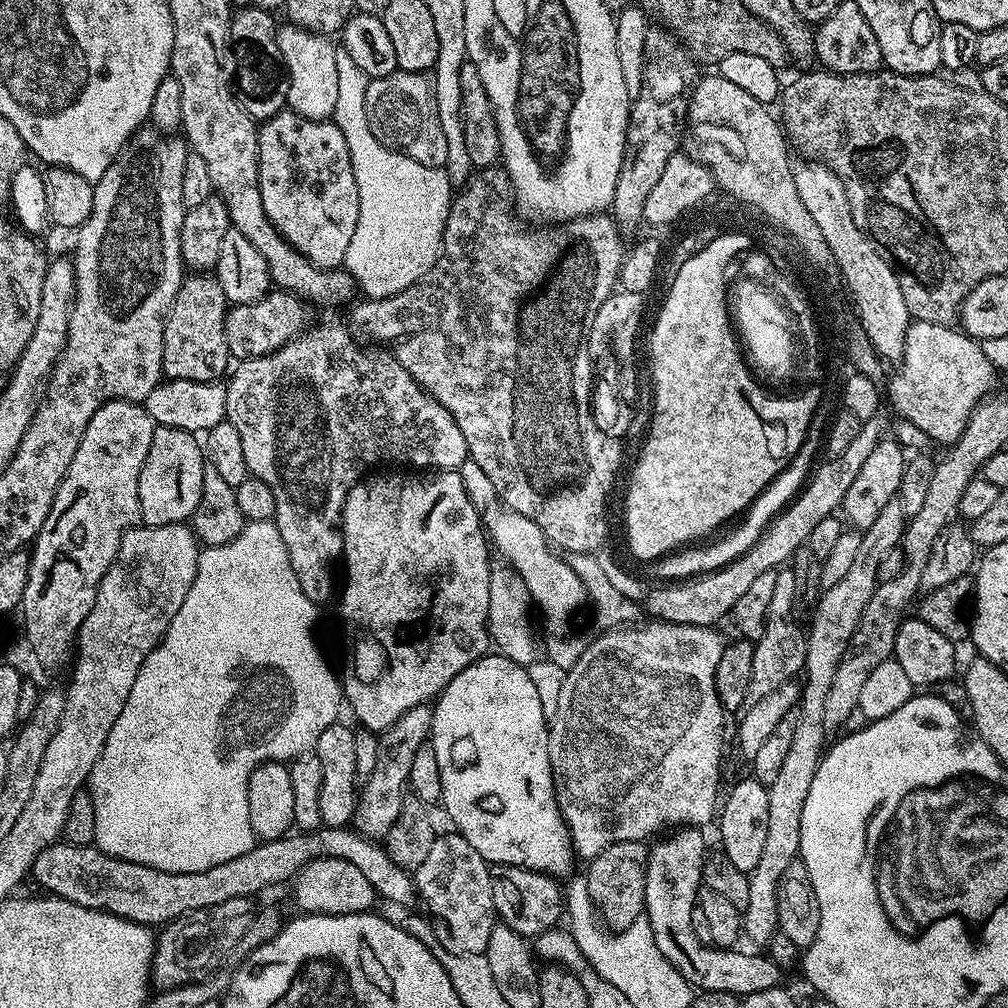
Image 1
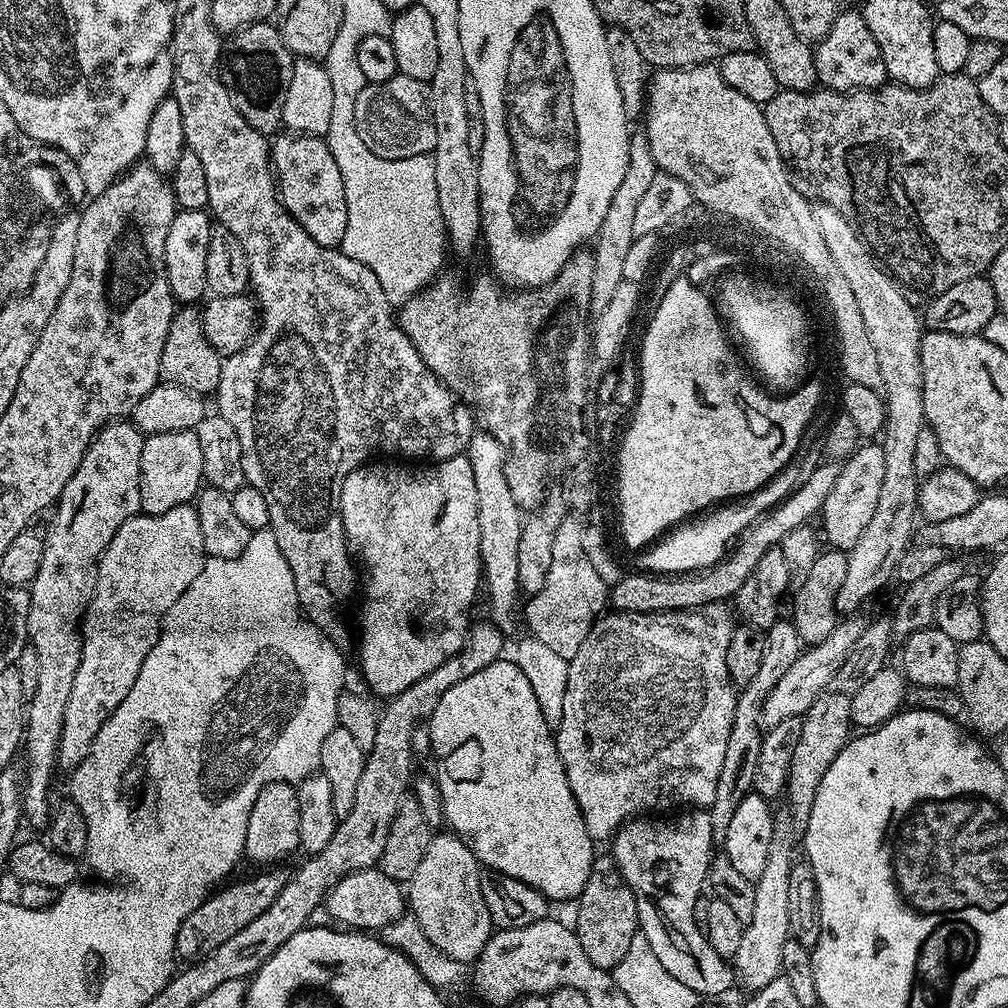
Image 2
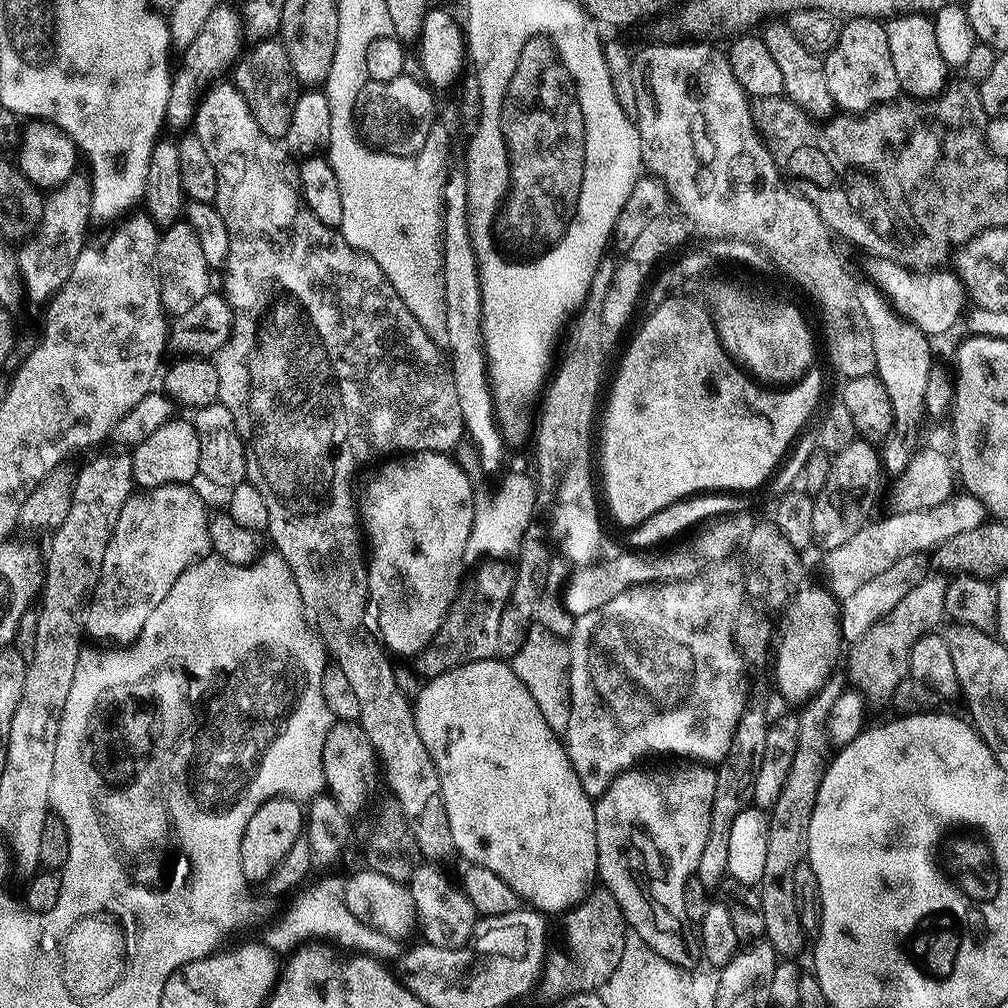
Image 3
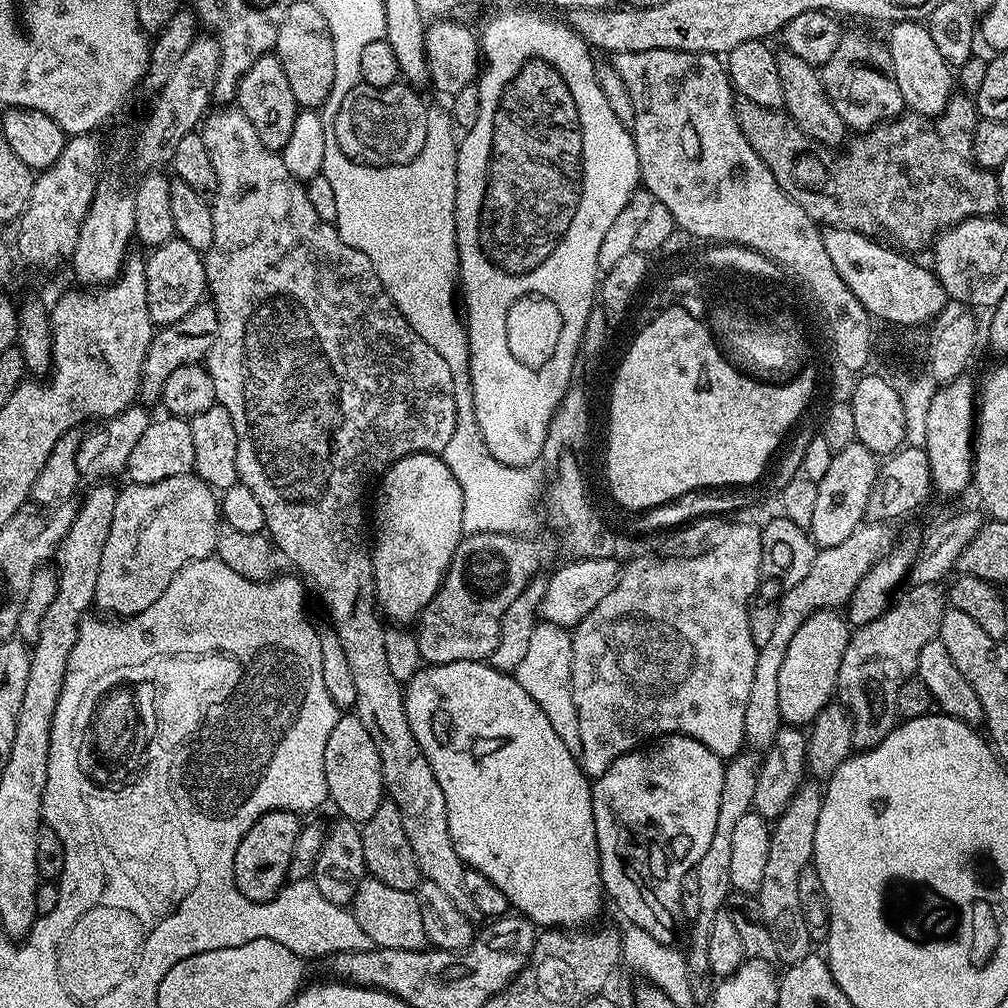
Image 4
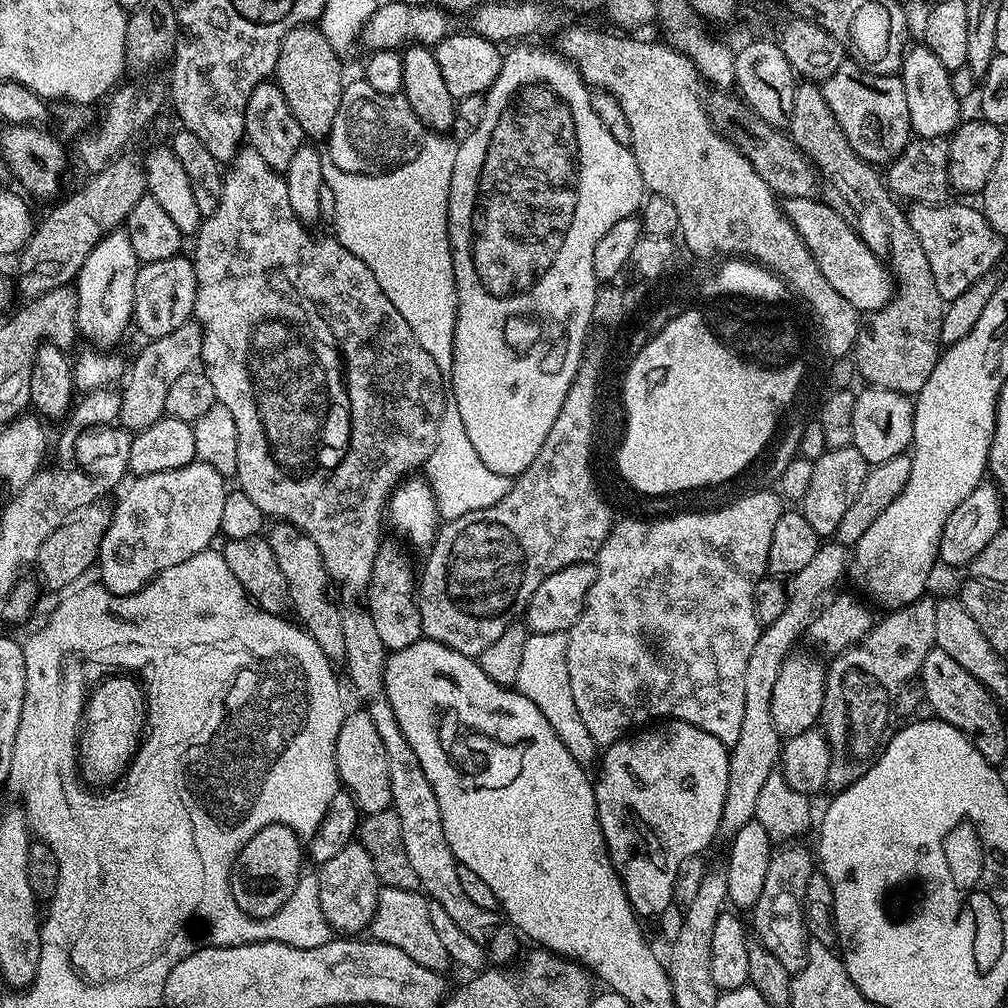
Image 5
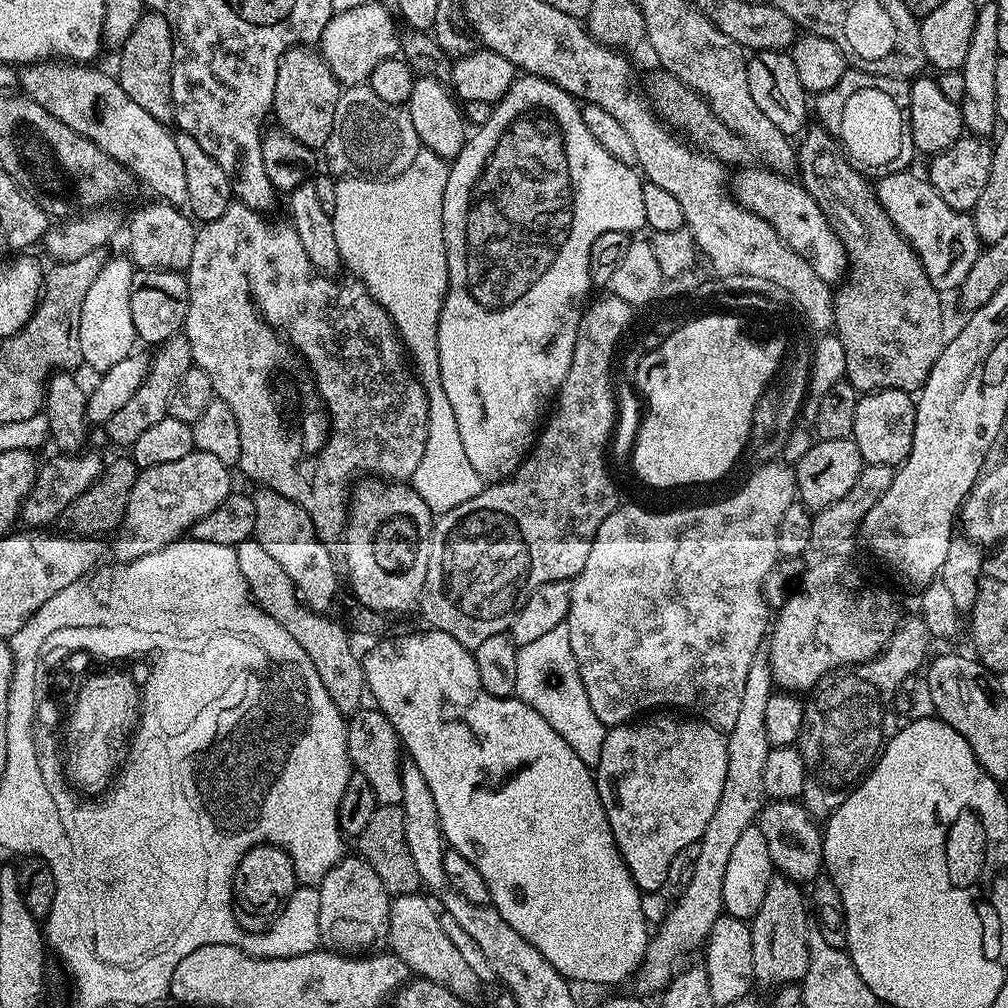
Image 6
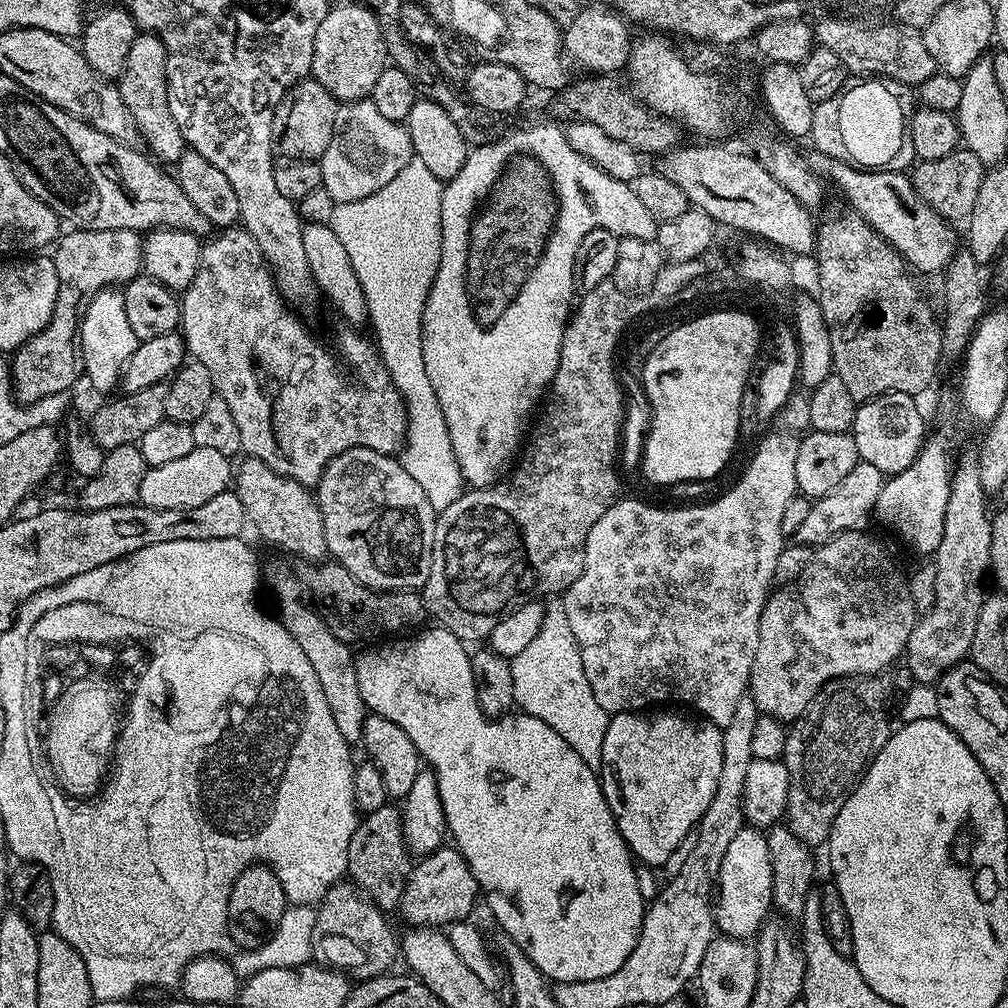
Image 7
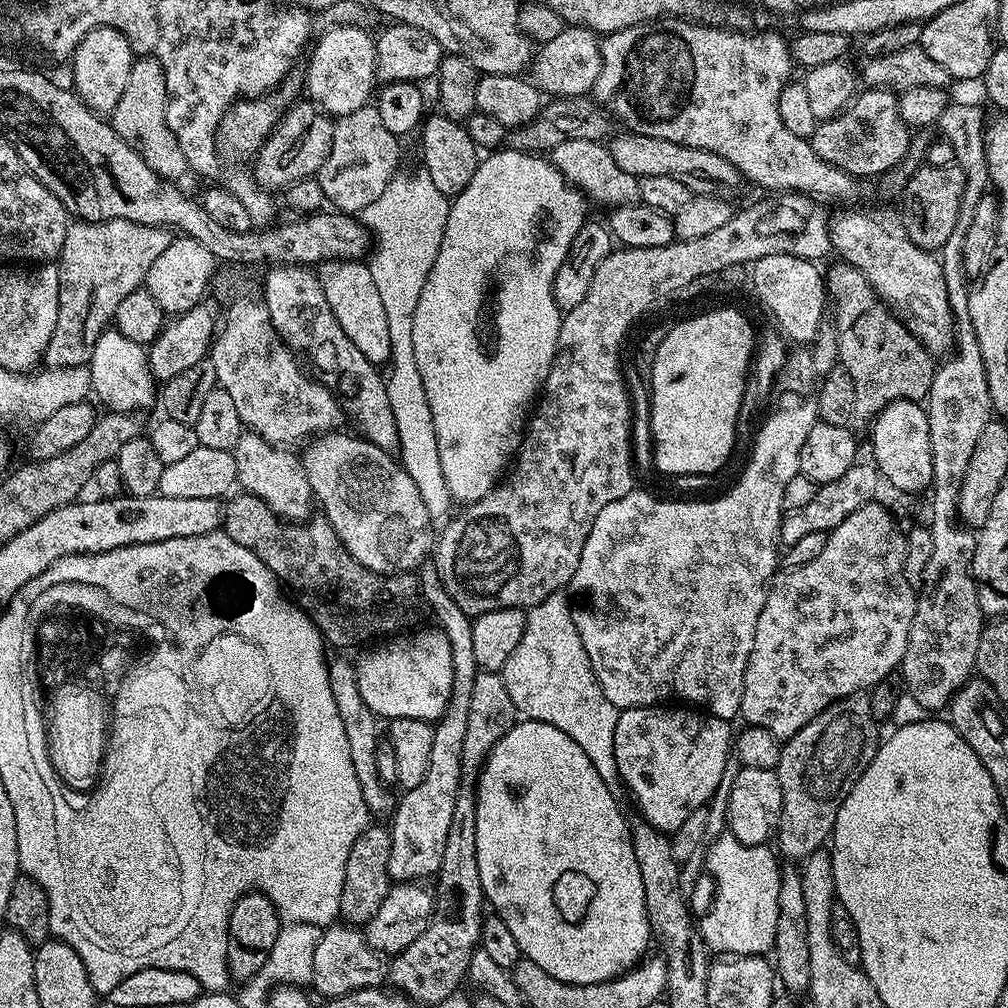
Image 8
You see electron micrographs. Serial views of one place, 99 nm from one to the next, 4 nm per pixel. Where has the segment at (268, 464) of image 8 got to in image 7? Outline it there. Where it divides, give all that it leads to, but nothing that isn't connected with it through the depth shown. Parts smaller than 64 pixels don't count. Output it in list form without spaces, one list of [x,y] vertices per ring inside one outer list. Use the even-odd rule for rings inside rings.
[[[244,458],[234,472],[234,491],[242,502],[247,523],[260,531],[266,543],[293,552],[304,562],[320,562],[329,555],[322,514],[315,495],[305,485],[278,474],[266,462]]]

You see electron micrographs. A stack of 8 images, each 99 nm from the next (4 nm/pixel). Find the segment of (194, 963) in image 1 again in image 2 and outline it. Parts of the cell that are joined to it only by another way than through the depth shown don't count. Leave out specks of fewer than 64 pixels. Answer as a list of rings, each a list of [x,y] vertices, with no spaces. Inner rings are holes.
[[[276,866],[271,870],[259,871],[262,873],[258,876],[252,876],[249,880],[240,880],[229,888],[221,887],[199,901],[188,915],[179,921],[180,929],[176,935],[177,957],[184,962],[202,960],[214,950],[218,950],[218,946],[222,946],[226,938],[234,938],[234,934],[238,934],[242,926],[250,926],[250,922],[254,922],[258,914],[266,914],[266,910],[274,906],[274,898],[282,894],[289,878],[289,873],[283,872],[280,868],[283,867]]]

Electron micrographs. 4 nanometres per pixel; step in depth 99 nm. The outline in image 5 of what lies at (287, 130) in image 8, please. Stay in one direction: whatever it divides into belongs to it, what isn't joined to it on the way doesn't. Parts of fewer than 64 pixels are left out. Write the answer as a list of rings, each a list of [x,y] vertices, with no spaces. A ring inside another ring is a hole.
[[[302,24],[282,38],[274,82],[282,90],[286,106],[290,106],[290,114],[294,114],[294,122],[302,126],[305,137],[327,137],[334,126],[334,114],[338,114],[338,102],[342,102],[346,83],[344,68],[340,64],[343,64],[342,58],[334,46],[326,42],[319,27]]]

